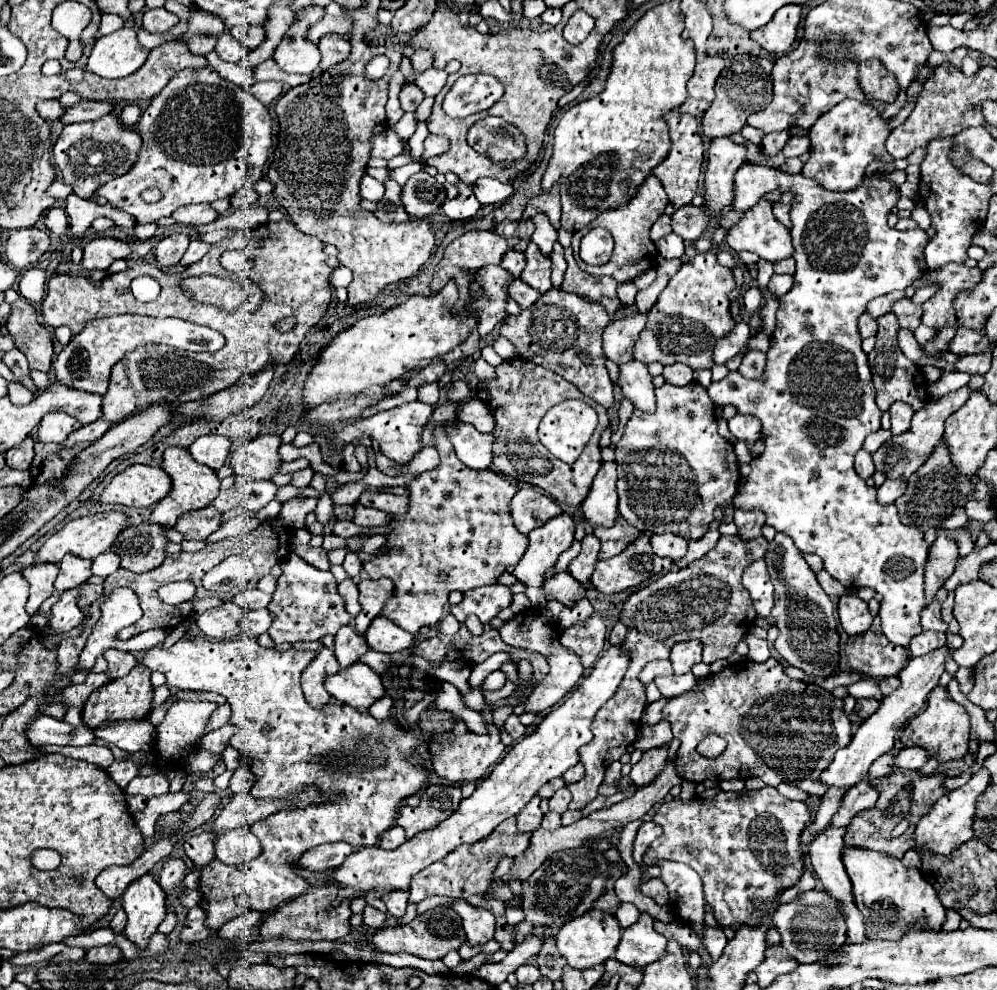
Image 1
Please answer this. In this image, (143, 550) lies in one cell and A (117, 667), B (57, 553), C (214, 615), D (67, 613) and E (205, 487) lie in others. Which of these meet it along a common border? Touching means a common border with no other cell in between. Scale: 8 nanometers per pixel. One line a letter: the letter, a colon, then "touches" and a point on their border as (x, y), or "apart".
A: apart
B: touches (117, 536)
C: apart
D: apart
E: touches (157, 523)

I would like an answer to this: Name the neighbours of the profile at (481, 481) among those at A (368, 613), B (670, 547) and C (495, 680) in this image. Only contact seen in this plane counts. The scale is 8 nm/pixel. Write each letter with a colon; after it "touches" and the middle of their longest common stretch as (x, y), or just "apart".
A: touches (394, 590)
B: apart
C: apart

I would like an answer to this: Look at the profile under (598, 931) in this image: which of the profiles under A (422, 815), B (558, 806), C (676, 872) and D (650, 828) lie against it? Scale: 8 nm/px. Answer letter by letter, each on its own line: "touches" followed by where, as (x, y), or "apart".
A: apart
B: apart
C: apart
D: apart

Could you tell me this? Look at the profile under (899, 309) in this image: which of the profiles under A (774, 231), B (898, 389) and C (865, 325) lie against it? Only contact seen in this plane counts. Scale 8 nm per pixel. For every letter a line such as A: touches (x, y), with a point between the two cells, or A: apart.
A: apart
B: touches (897, 319)
C: apart

